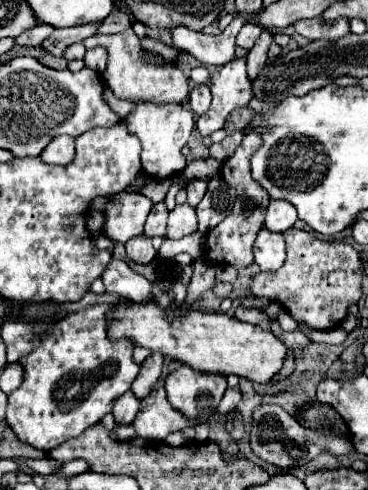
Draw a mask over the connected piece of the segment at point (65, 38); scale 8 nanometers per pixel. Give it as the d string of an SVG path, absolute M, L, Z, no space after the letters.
M93 23L93 25L79 25L79 27L69 27L69 29L55 29L55 31L41 43L41 47L43 47L47 53L55 55L55 57L63 57L65 49L67 49L69 45L79 43L79 41L83 41L83 39L95 35L95 33L97 33L97 27L99 27L99 25Z

